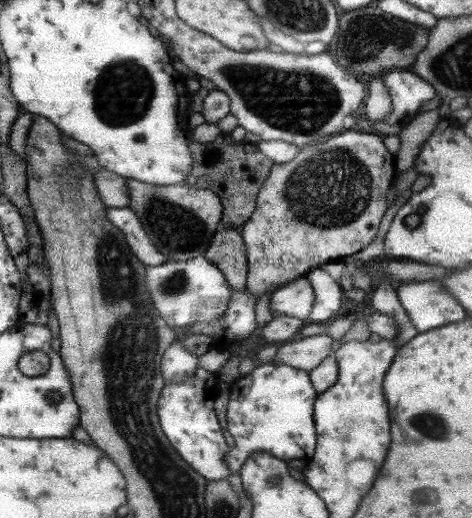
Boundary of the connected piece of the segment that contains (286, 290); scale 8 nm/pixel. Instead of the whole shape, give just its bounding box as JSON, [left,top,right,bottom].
[270,277,316,321]

